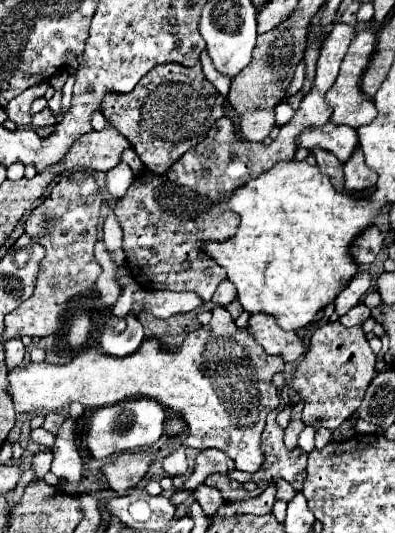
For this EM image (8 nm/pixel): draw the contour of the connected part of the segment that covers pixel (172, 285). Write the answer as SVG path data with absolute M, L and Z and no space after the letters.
M335 23L333 25L333 31L323 41L321 55L319 55L319 61L317 61L315 81L313 81L311 91L305 95L301 107L295 111L291 121L281 127L279 137L271 145L251 143L251 141L239 139L237 133L235 133L233 121L229 117L221 117L219 121L215 121L215 125L211 127L211 131L205 137L205 141L199 143L197 147L191 147L183 155L183 159L179 159L179 163L175 163L167 171L165 177L159 177L159 175L155 175L155 173L151 173L147 169L139 177L135 177L135 181L131 183L127 193L115 203L115 217L117 217L117 221L119 221L121 229L123 229L123 249L125 249L125 255L127 255L125 267L129 271L129 275L145 291L177 291L177 293L195 291L203 301L211 301L217 285L227 277L227 271L223 271L223 267L219 267L215 263L215 259L211 261L209 255L201 253L203 243L205 241L217 241L215 233L233 233L235 235L237 225L239 225L239 215L225 205L227 199L233 195L233 191L243 187L247 181L257 179L259 175L267 173L279 161L291 161L295 157L295 151L297 151L299 135L303 131L311 129L311 127L323 127L325 123L329 123L329 119L331 119L331 105L325 101L325 93L329 91L329 87L337 79L339 65L343 61L343 55L347 53L347 47L349 47L353 35L355 35L355 27L345 25L345 23Z

